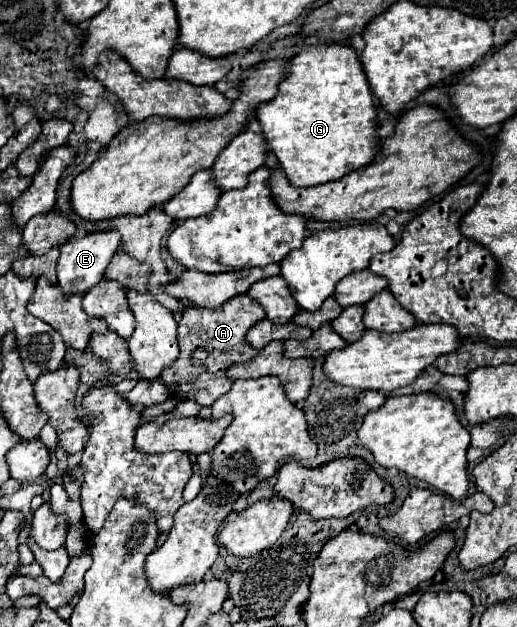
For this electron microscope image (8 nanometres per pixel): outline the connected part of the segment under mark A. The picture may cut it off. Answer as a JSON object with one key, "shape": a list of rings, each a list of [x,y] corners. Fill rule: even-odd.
{"shape":[[[238,295],[238,297],[230,299],[226,305],[218,307],[218,309],[186,307],[186,311],[182,313],[182,319],[178,323],[180,357],[170,367],[166,367],[162,371],[162,381],[168,387],[168,391],[172,393],[172,397],[192,399],[200,405],[212,405],[218,397],[222,397],[232,385],[232,381],[226,379],[226,375],[224,375],[226,367],[230,367],[232,363],[250,361],[252,357],[258,355],[258,351],[252,349],[244,341],[244,335],[252,325],[256,325],[264,317],[266,317],[264,309],[254,299],[250,299],[248,295]],[[196,347],[204,347],[210,353],[206,363],[200,365],[200,367],[194,367],[190,363],[190,353]]]}

